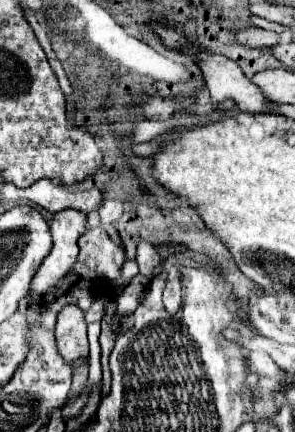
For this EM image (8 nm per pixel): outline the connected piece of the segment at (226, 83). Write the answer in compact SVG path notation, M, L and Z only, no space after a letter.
M201 55L199 65L207 77L207 89L213 103L233 99L245 113L263 113L267 99L263 93L243 75L239 65L221 55Z

